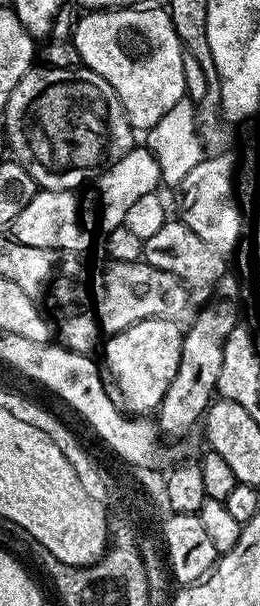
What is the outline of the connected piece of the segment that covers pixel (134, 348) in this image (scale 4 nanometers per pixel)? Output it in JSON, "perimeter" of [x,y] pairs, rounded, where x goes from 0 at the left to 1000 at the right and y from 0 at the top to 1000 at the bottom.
{"perimeter":[[[600,521],[438,548],[404,568],[396,614],[427,642],[435,665],[485,683],[573,683],[619,665],[673,611],[688,611],[688,591],[712,556],[700,536],[677,526],[635,528]]]}

